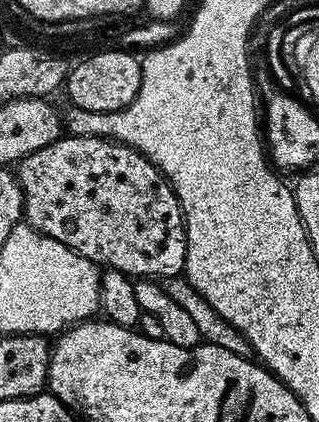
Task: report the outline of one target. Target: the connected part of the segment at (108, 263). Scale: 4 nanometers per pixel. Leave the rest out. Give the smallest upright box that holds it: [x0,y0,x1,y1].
[17,136,189,280]

